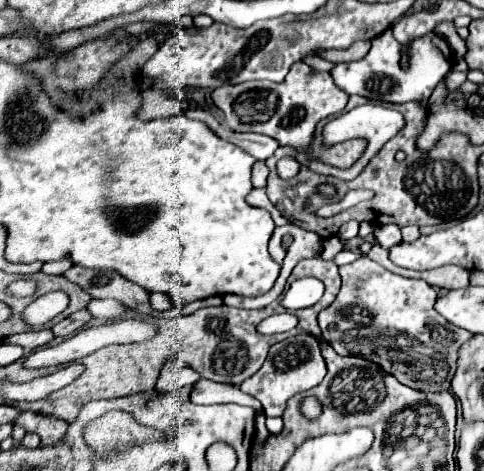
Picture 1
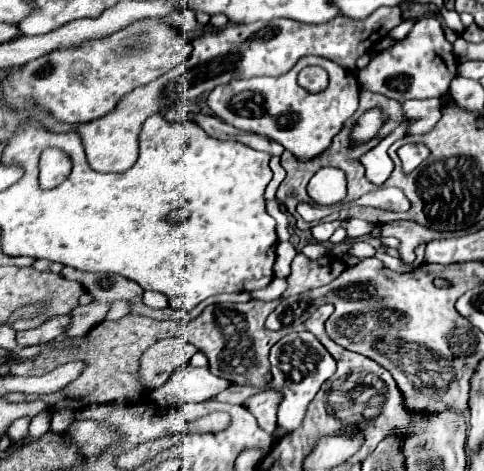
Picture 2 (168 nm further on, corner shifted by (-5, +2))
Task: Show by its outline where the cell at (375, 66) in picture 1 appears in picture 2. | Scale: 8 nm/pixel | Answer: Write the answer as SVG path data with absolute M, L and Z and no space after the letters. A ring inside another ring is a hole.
M426 16L416 20L412 32L400 40L398 44L378 52L370 64L356 72L362 90L378 92L398 102L410 98L438 98L442 92L448 90L452 78L458 74L458 60L454 56L452 44L446 40L440 22L434 16Z

